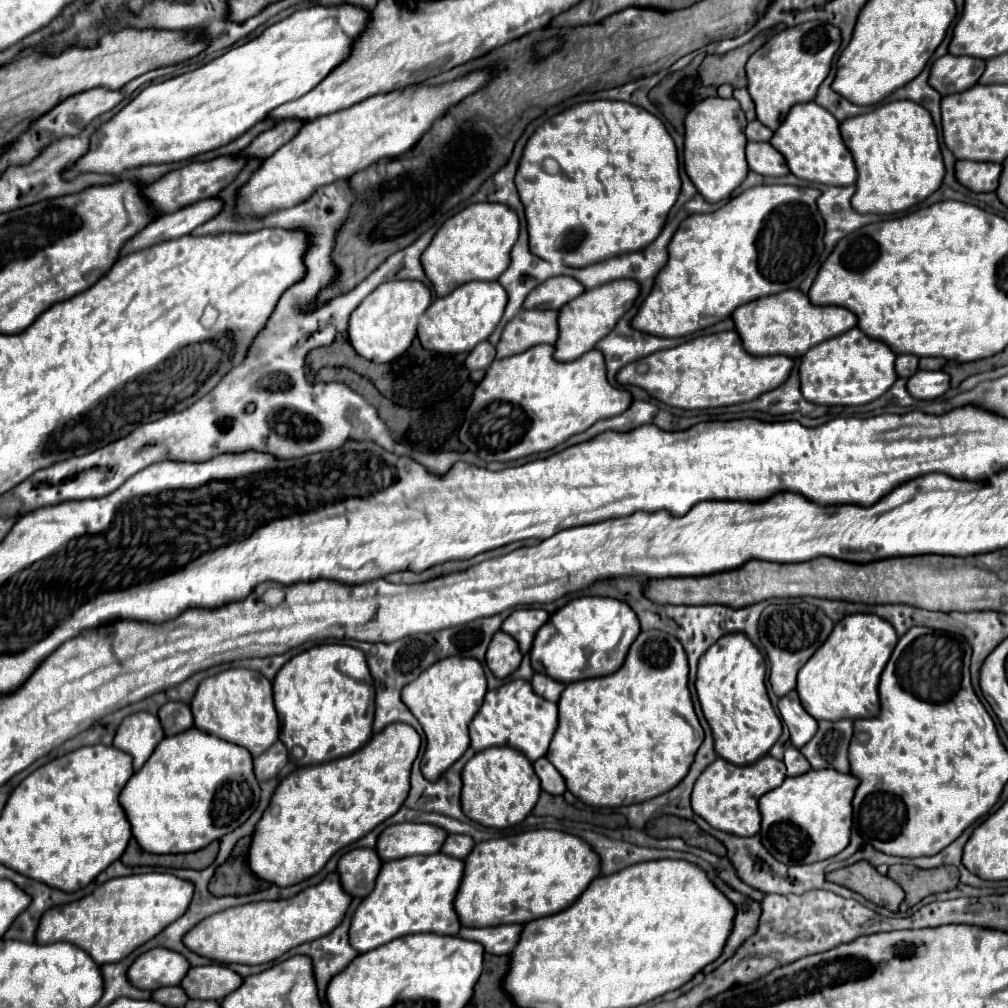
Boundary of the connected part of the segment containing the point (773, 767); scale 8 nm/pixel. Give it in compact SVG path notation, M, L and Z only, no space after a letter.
M765 755L759 761L745 767L737 767L717 757L695 783L691 793L691 807L699 817L703 817L715 829L739 837L751 837L759 833L759 823L761 823L761 815L757 809L759 797L779 787L783 779L785 779L785 765L783 761L773 759L771 755Z

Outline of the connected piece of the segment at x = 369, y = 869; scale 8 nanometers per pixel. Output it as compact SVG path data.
M353 849L337 863L341 887L351 897L361 897L361 889L371 891L381 869L381 859L373 849Z

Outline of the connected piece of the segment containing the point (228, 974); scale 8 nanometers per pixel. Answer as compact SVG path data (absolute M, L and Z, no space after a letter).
M201 965L191 967L179 985L183 987L189 999L221 1001L223 997L233 993L241 983L243 979L223 965Z

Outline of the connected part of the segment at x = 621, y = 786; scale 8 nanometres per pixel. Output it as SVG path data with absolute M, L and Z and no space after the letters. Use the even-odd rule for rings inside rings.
M649 629L641 631L619 671L569 683L559 701L559 727L547 751L549 761L561 769L567 789L591 807L621 807L643 803L673 789L689 771L703 743L703 727L693 711L687 689L689 663L677 637Z

